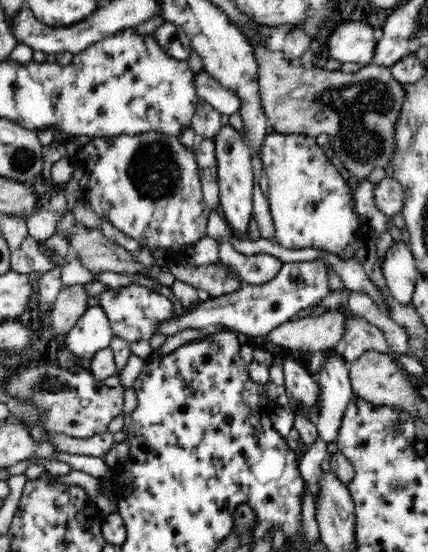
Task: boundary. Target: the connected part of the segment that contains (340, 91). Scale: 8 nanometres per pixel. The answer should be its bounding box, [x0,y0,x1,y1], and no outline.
[251,42,404,182]

